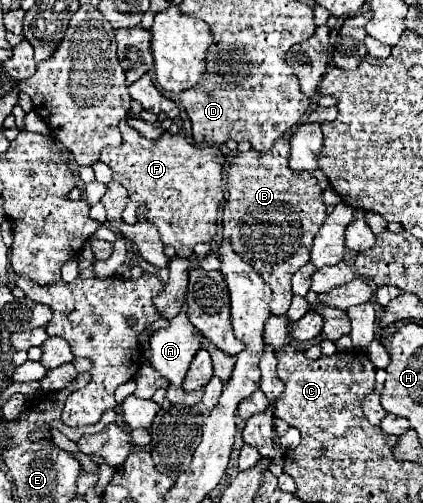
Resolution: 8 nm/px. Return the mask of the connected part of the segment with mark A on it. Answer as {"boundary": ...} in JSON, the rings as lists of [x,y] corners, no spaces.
{"boundary":[[[186,303],[170,321],[168,329],[160,329],[150,337],[150,365],[168,379],[170,385],[182,387],[186,371],[200,349],[200,333],[186,317]]]}

